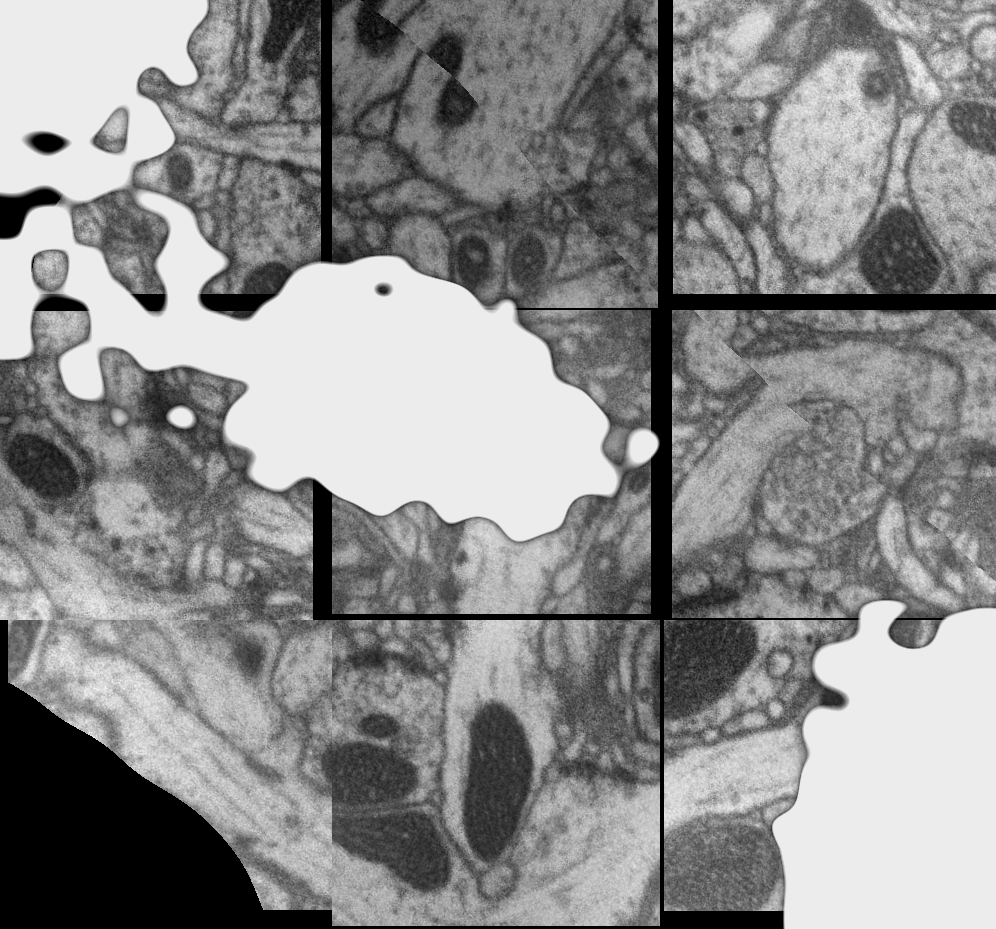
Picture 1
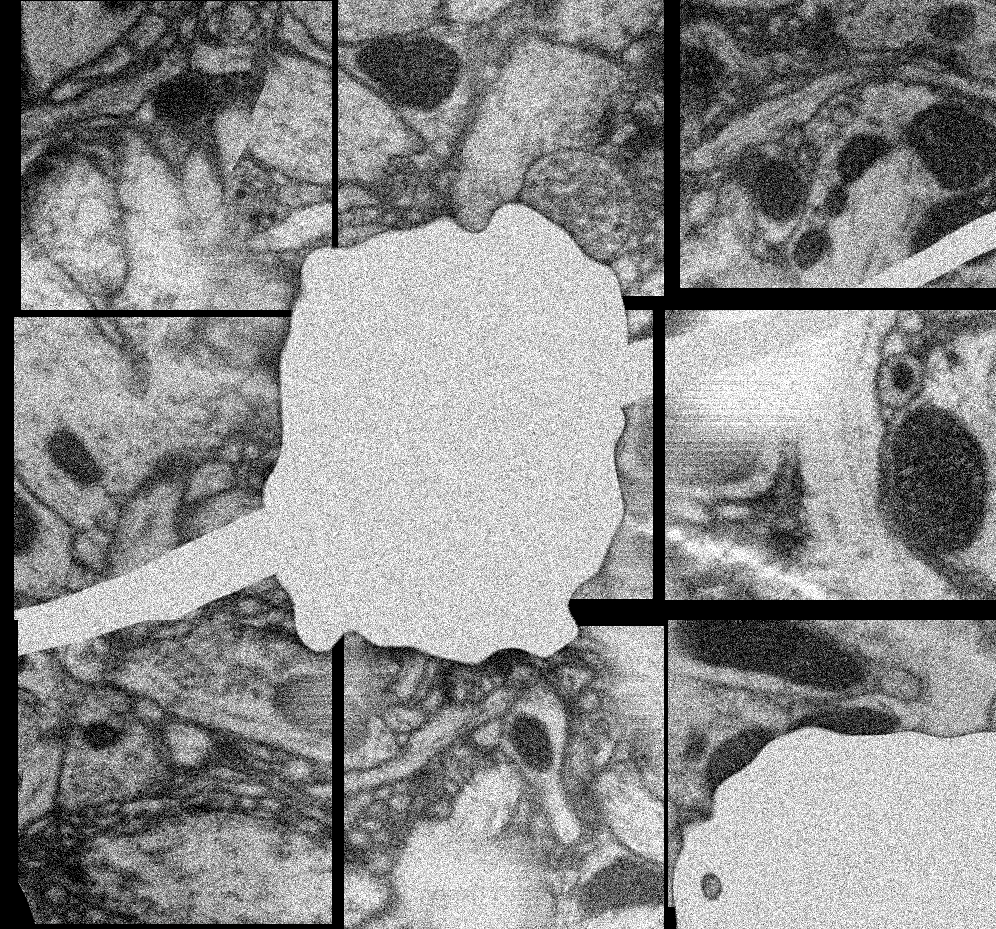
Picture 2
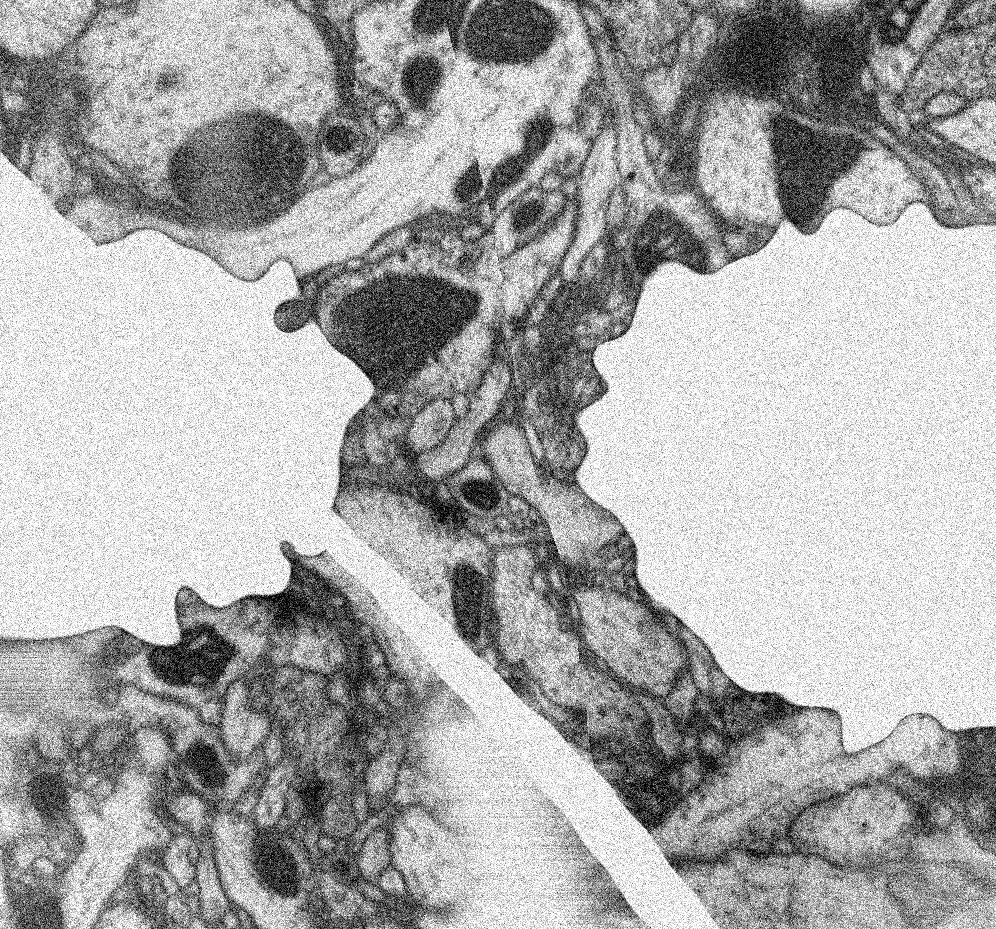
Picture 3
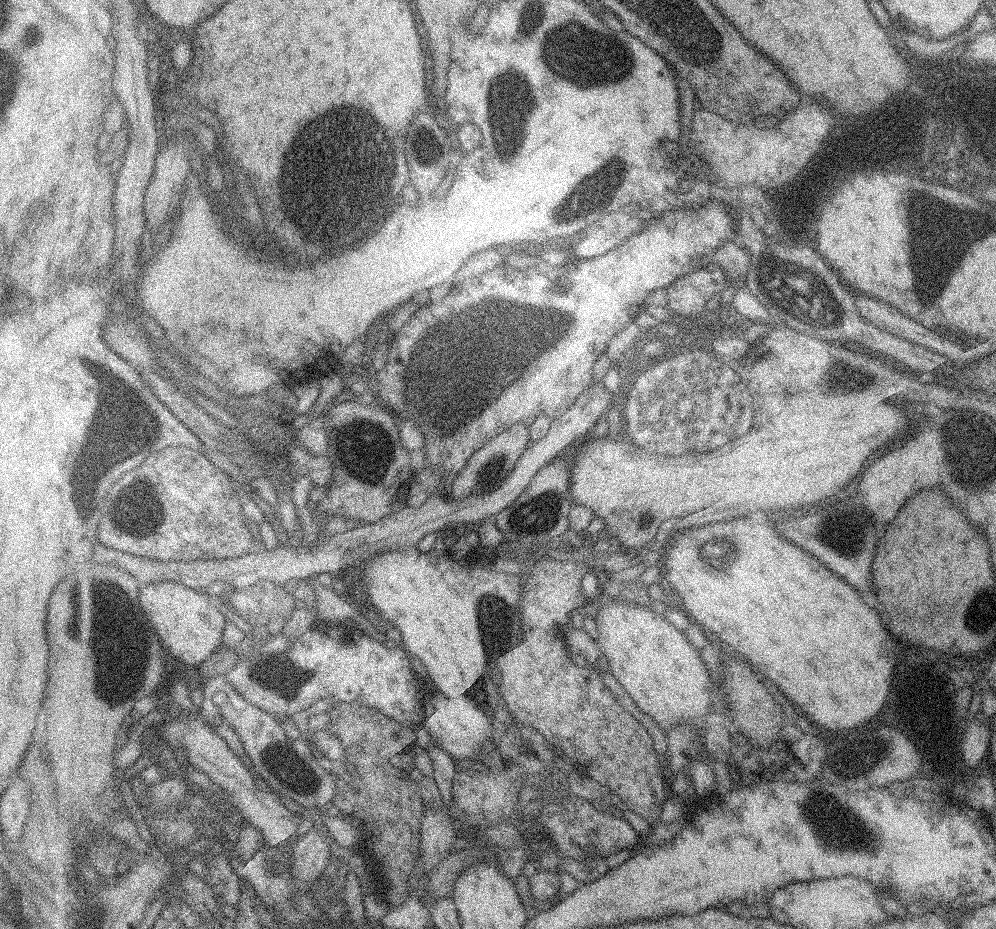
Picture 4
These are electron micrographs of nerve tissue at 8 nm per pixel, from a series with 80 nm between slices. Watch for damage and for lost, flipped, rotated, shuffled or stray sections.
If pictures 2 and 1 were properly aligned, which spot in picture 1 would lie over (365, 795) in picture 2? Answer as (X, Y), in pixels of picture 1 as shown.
(207, 395)

